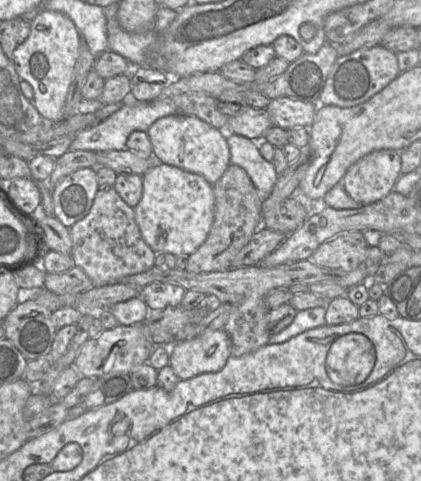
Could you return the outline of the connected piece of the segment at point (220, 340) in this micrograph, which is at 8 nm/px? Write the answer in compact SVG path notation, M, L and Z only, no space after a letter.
M224 329L207 331L191 340L173 343L169 366L179 380L202 373L218 372L231 356L231 340Z

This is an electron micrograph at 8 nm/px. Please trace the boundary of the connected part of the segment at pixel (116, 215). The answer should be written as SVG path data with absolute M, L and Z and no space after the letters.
M114 187L100 188L89 213L70 229L71 257L90 278L94 287L116 284L120 279L146 272L155 266L156 252L143 239L130 207Z

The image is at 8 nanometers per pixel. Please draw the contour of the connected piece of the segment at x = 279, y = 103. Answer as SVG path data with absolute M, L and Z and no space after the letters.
M279 97L272 99L266 110L273 126L287 130L295 127L310 127L317 106L311 102Z

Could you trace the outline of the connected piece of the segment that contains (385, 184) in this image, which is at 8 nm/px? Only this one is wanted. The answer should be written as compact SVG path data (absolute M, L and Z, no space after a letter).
M379 150L352 164L342 179L342 185L353 200L368 205L387 196L401 175L400 152Z

